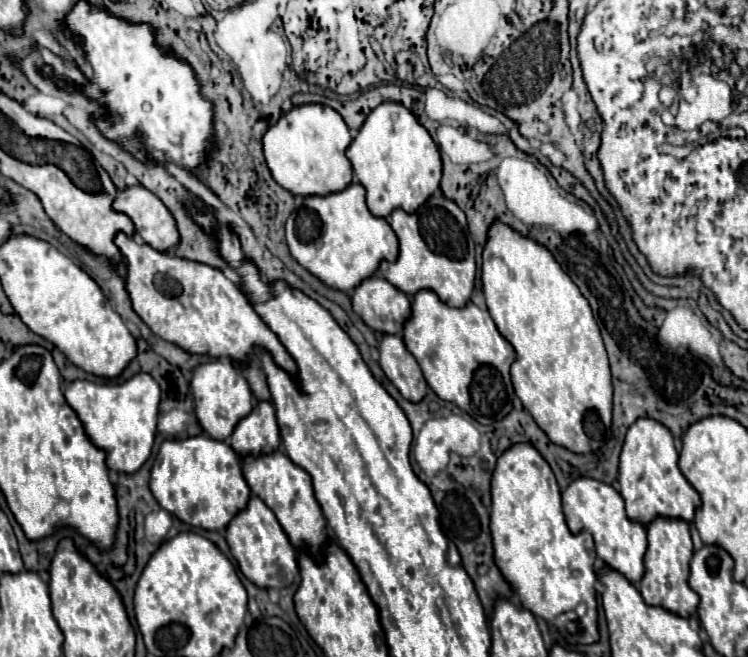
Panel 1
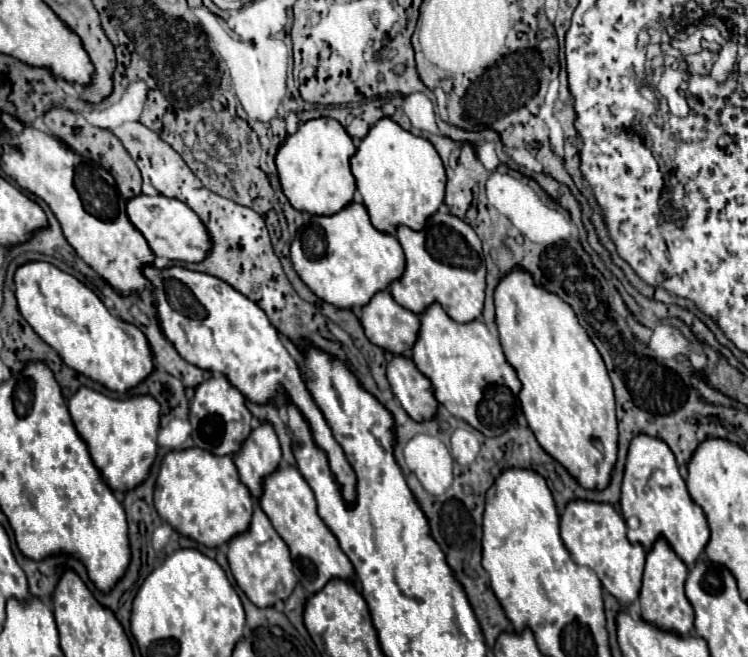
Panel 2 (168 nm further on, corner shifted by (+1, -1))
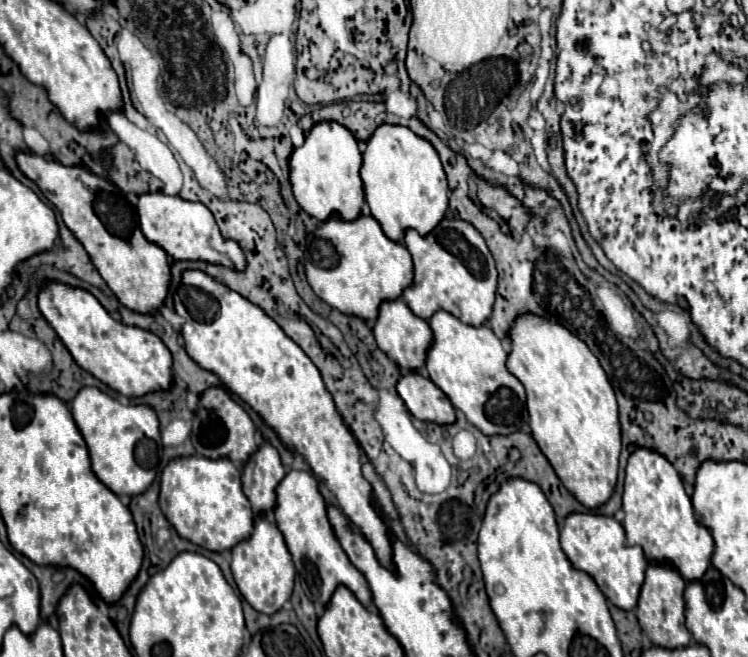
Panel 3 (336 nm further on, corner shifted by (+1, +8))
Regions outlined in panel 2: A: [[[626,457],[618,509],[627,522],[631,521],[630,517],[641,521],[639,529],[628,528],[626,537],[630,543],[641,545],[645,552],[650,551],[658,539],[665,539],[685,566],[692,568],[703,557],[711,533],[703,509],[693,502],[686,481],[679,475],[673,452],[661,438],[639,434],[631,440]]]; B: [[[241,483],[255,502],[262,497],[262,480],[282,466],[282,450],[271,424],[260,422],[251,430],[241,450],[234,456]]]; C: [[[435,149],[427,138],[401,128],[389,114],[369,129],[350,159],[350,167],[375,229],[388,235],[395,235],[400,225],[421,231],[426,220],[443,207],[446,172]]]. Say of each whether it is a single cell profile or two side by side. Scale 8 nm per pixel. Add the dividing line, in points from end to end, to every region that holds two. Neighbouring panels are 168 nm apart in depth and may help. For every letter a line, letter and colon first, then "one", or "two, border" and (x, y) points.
A: one
B: one
C: one

